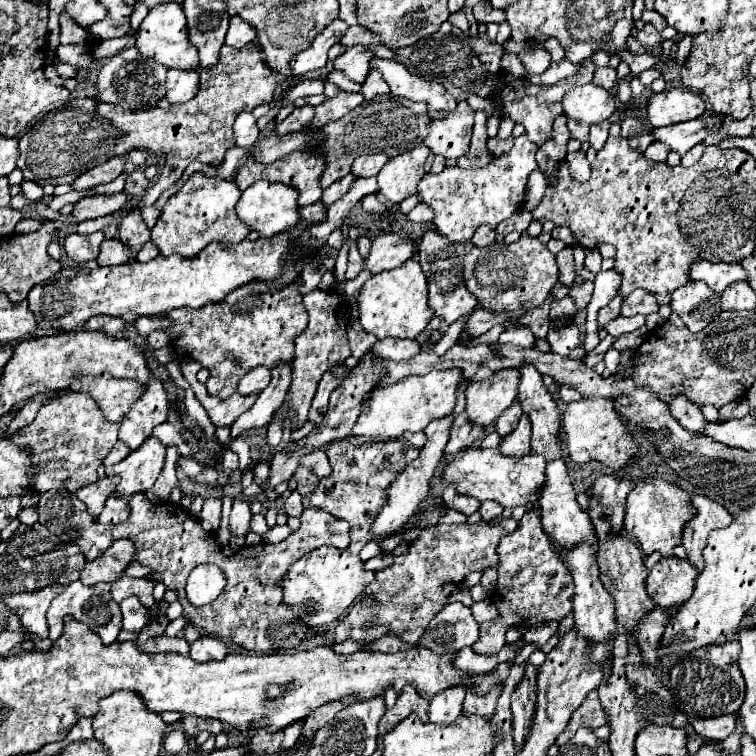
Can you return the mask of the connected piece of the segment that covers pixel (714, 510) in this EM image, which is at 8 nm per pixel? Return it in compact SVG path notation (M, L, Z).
M690 494L690 502L694 506L694 518L686 522L684 534L682 534L682 546L686 548L688 560L702 570L704 560L702 560L702 550L706 546L706 538L714 528L724 528L732 522L732 516L726 512L724 506L716 504L708 496L700 494Z

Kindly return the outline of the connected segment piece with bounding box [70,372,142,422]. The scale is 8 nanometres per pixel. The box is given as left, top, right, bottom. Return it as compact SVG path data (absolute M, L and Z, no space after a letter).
M108 372L100 376L78 376L72 380L70 390L86 392L98 404L108 422L120 422L130 404L142 394L140 382L132 378L114 378Z

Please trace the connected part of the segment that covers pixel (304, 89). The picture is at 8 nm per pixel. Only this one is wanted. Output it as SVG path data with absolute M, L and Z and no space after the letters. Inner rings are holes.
M306 80L300 82L292 88L292 98L300 98L300 96L314 96L314 94L324 94L324 80Z

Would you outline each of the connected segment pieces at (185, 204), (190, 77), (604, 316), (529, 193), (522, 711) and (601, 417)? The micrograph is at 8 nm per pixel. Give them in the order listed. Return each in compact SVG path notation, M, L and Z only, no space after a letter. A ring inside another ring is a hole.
M194 172L184 186L166 202L156 226L152 228L152 242L160 248L162 256L180 254L182 258L192 258L204 250L210 242L238 244L250 232L234 212L240 198L240 190L234 180L208 178L202 172Z
M174 70L166 74L166 98L168 102L186 102L198 92L198 72L196 70Z
M616 296L598 312L598 326L600 328L604 328L604 324L608 324L612 318L616 318L620 314L620 304L622 304L622 296Z
M536 168L536 170L530 174L530 178L528 178L528 188L526 188L526 208L528 208L528 210L532 210L534 204L542 198L546 186L548 186L546 174L542 174L542 170Z
M524 662L524 678L518 682L516 690L512 692L512 700L510 700L510 710L512 710L512 728L514 728L514 742L516 742L516 750L522 748L526 732L528 732L528 724L532 720L532 712L534 712L534 696L536 696L536 666L530 662Z
M612 398L570 402L562 414L562 442L568 450L568 458L576 464L600 460L606 466L620 470L636 454L636 442L634 442L628 426L620 420L618 412L614 410Z

